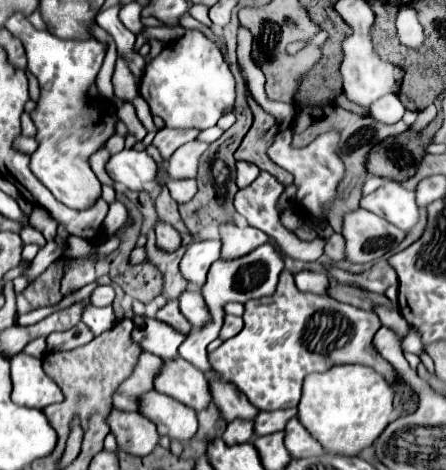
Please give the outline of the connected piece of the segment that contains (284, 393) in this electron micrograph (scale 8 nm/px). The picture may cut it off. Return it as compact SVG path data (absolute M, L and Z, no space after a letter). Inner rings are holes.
M287 269L279 275L277 291L271 297L251 299L245 303L243 321L243 331L209 353L209 361L211 367L219 371L225 381L237 385L237 389L243 391L259 411L297 407L305 375L315 371L323 373L335 365L347 363L367 365L381 373L395 391L395 411L405 395L417 397L401 373L397 373L395 367L377 353L373 337L379 331L381 321L373 311L363 311L327 295L301 293L295 287L293 273ZM399 381L405 387L401 393L397 389Z

